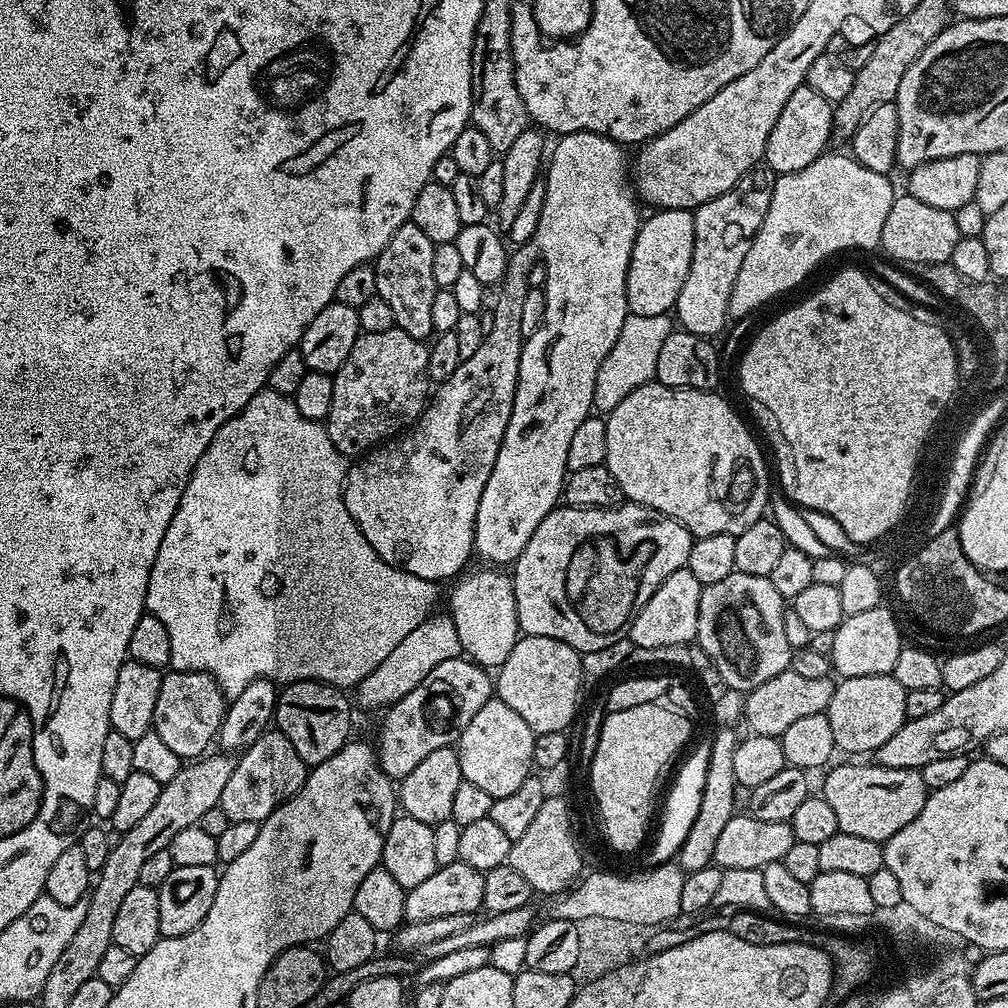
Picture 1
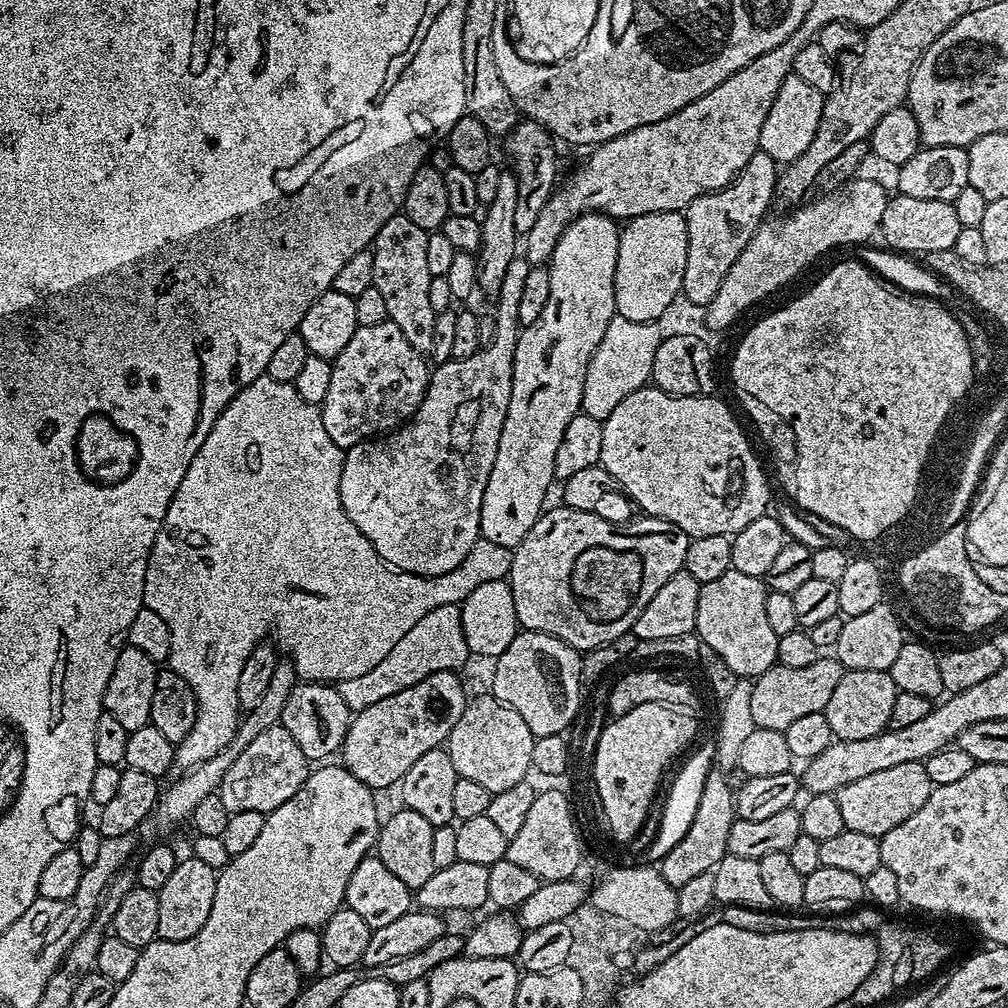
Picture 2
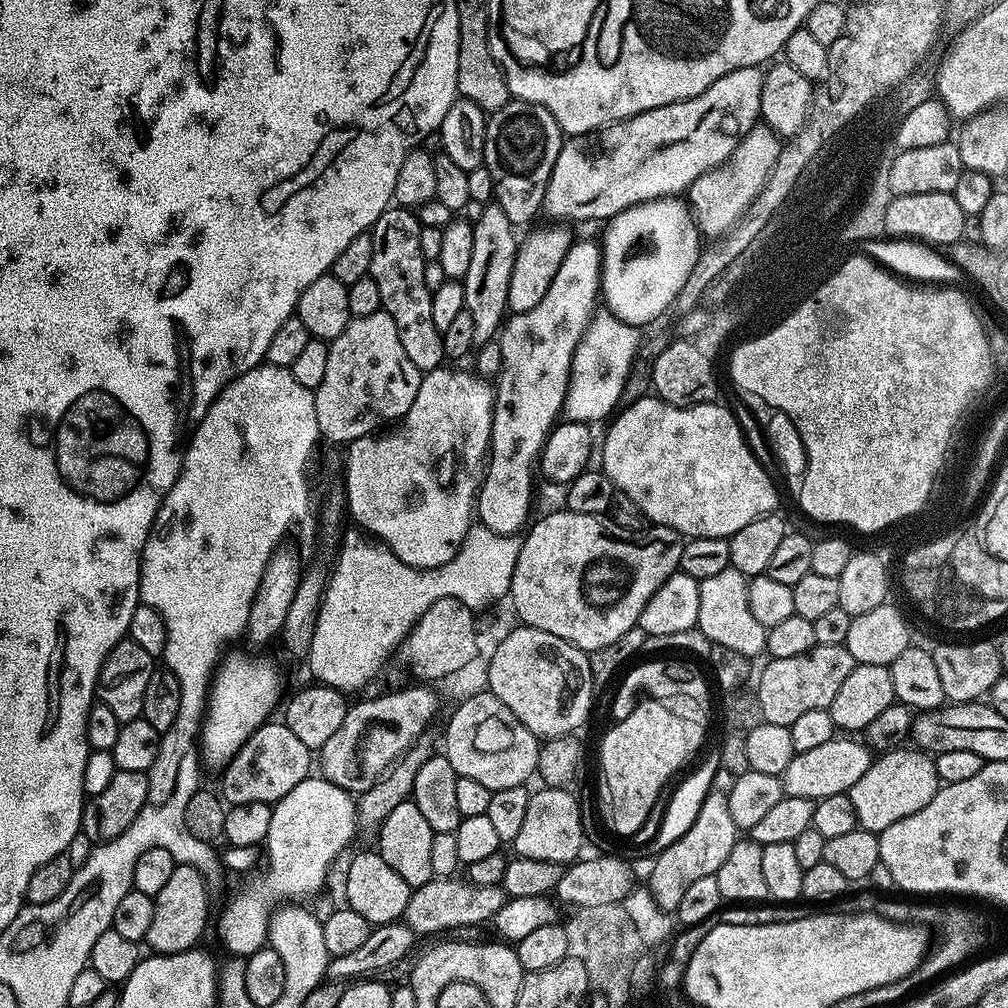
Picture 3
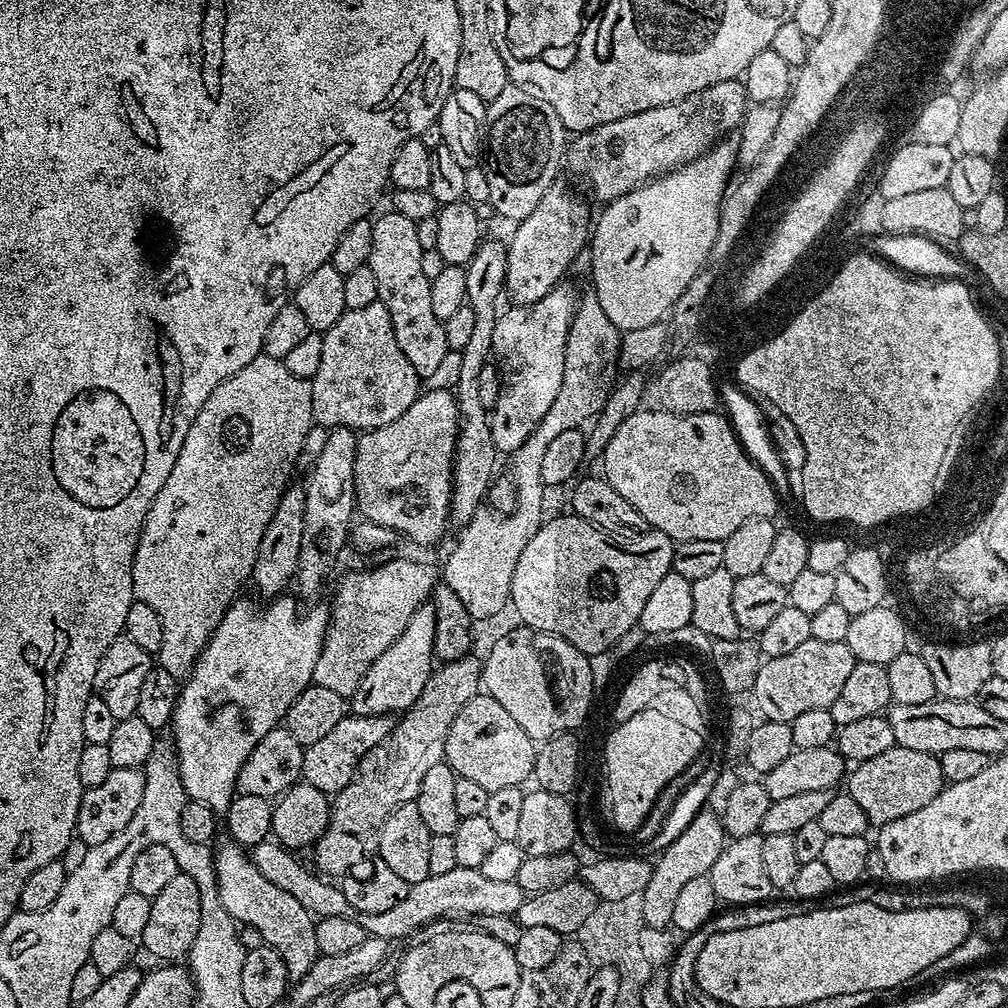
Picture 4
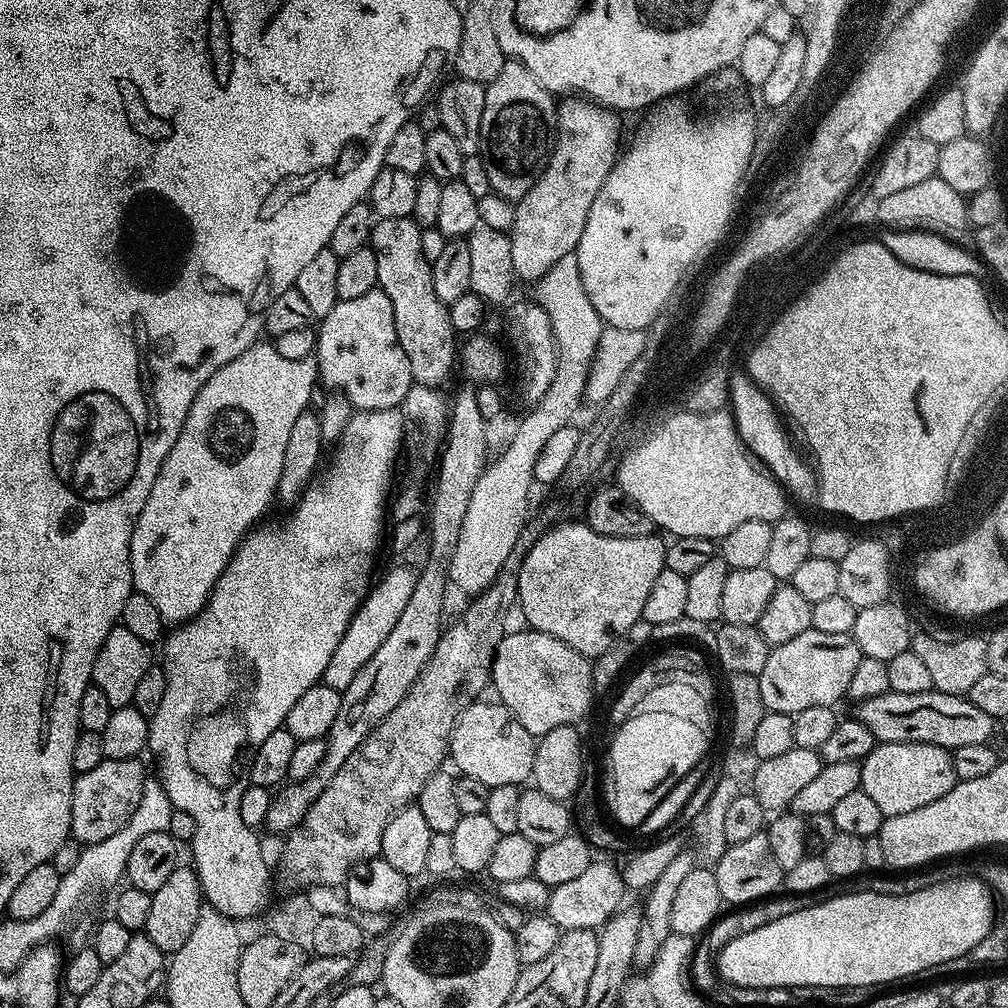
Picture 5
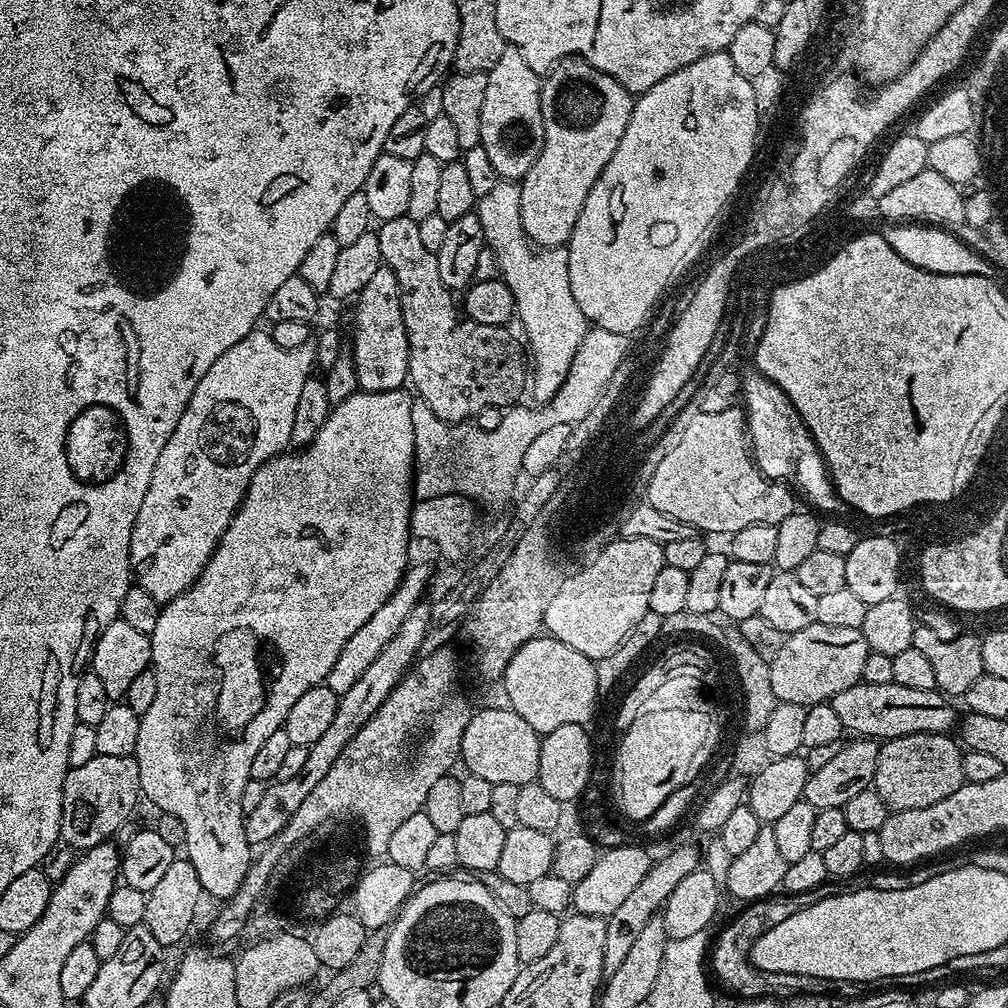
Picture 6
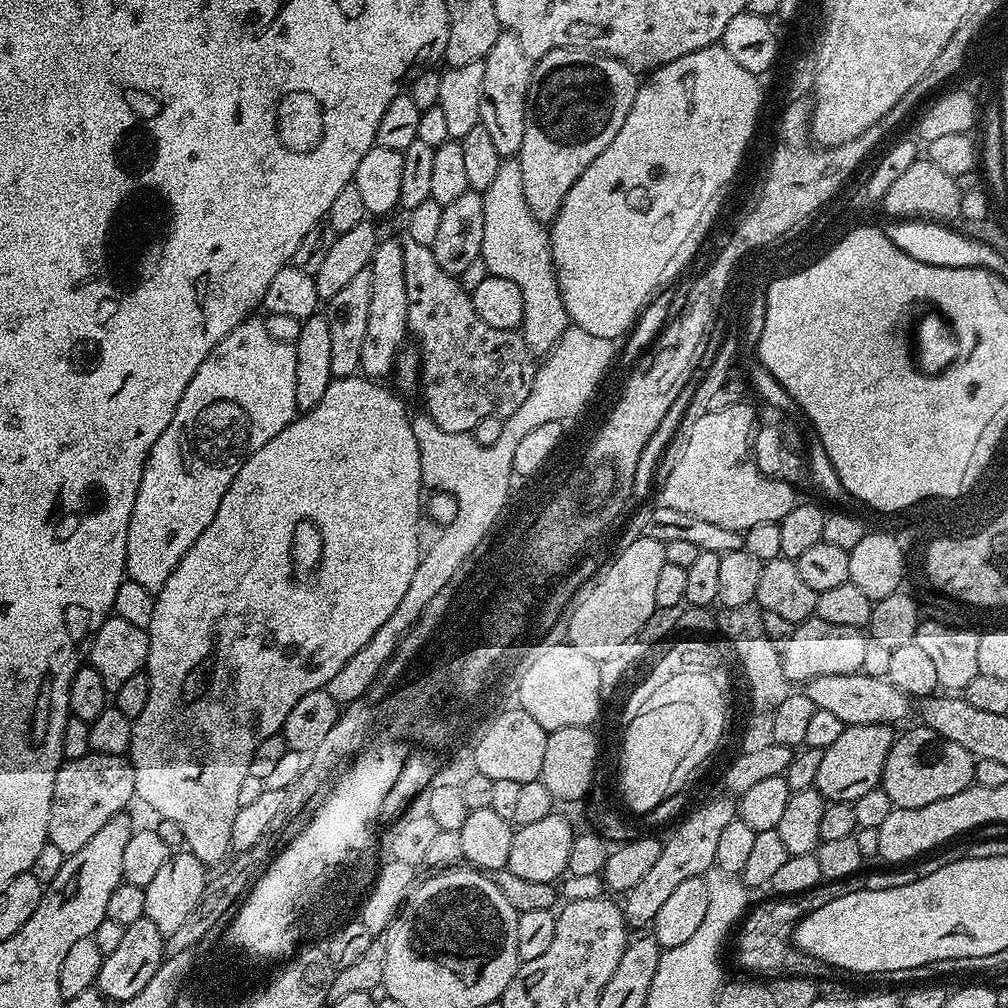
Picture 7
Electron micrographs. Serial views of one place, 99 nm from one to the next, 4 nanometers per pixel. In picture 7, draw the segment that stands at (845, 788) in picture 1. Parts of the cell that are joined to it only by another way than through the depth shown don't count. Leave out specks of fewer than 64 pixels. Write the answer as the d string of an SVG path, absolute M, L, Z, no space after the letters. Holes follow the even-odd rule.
M917 726L904 732L892 741L892 749L884 763L882 786L890 794L890 802L897 808L930 806L950 794L958 794L973 783L974 757L958 742L942 738L934 730Z

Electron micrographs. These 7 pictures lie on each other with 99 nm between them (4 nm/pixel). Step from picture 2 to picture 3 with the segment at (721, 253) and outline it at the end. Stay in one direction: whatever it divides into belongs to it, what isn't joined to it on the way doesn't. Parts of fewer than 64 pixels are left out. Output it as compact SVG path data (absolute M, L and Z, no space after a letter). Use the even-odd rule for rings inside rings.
M757 122L752 129L740 137L738 146L732 151L732 157L714 170L702 174L689 186L686 203L696 221L696 229L701 237L709 236L716 242L728 235L749 207L758 198L762 186L770 178L780 157L781 137L777 136L767 124Z

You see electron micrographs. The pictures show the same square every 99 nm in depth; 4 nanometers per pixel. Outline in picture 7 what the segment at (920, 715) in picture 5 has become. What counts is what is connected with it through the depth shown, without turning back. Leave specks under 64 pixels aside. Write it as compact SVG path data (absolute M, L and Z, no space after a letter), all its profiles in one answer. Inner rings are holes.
M859 671L854 674L822 674L822 678L814 678L803 685L802 691L805 696L814 702L814 706L835 714L837 718L842 718L845 726L849 724L890 724L899 725L899 720L904 720L908 716L908 711L913 711L913 701L902 690L898 690L887 678L874 678L864 672Z

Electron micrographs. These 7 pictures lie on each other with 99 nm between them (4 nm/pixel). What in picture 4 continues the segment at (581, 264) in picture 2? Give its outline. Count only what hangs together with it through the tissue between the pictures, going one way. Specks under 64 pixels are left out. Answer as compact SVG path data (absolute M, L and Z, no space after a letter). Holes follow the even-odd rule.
M557 286L546 298L538 298L538 302L508 306L497 315L492 352L503 373L503 383L498 402L490 409L493 446L497 453L517 452L538 422L546 418L546 410L554 406L554 398L558 398L558 390L562 390L566 338L576 306L577 301L572 300L564 286Z

